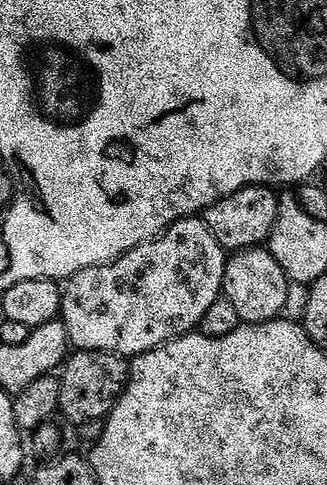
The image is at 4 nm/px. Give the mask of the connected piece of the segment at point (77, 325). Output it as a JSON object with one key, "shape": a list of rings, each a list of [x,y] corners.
{"shape":[[[202,217],[180,218],[153,242],[146,242],[123,254],[108,266],[94,266],[77,272],[63,290],[61,320],[67,326],[70,345],[75,350],[100,350],[134,360],[174,338],[190,334],[223,294],[228,251],[223,249]]]}

